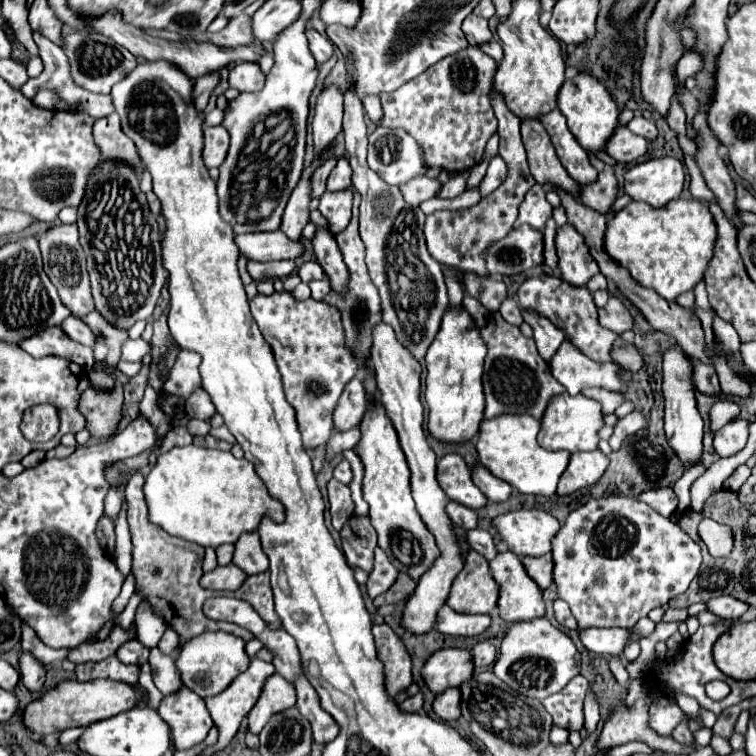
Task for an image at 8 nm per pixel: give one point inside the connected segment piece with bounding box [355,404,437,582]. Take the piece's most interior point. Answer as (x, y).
(406, 540)

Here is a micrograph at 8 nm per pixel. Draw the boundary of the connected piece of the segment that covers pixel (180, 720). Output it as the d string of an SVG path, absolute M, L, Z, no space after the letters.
M185 686L171 696L165 696L159 706L159 716L169 724L175 750L189 750L201 744L213 728L209 710L201 696Z

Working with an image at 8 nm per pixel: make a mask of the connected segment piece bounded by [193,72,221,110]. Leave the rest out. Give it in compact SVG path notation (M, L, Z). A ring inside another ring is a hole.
M219 72L217 74L205 74L201 78L195 80L195 88L193 88L193 104L201 110L205 110L207 102L209 102L209 96L213 94L213 90L217 88L221 76Z

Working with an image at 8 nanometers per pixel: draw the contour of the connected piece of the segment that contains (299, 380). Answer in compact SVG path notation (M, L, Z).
M275 292L275 294L255 294L251 300L251 314L253 320L257 322L265 342L271 346L277 368L283 378L283 390L287 396L287 402L295 408L299 432L303 436L303 446L305 448L317 448L329 442L329 436L333 434L333 410L337 406L339 396L343 394L345 384L359 372L357 358L353 352L345 346L345 332L341 326L341 312L337 306L307 298L307 300L297 300L293 298L291 292Z

